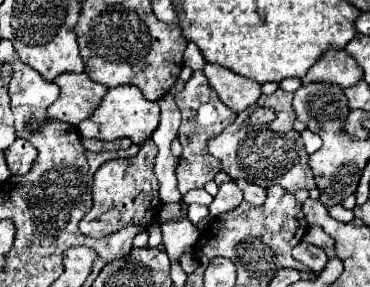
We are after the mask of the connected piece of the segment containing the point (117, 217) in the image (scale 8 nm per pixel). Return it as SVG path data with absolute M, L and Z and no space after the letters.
M149 142L141 148L141 152L135 158L117 158L105 162L97 172L93 180L93 208L85 218L79 222L81 232L89 238L103 238L109 236L125 226L149 226L161 212L161 200L159 200L159 182L153 172L153 162L157 156L155 142Z

